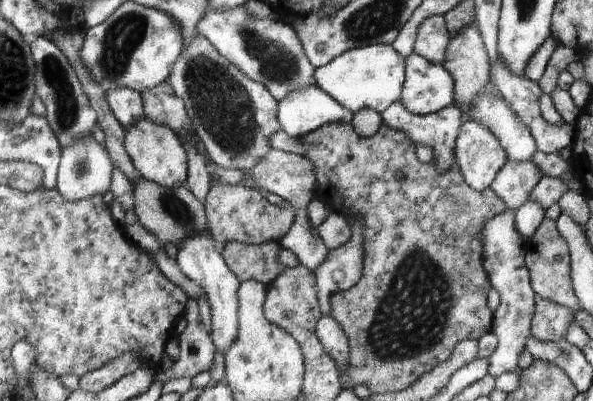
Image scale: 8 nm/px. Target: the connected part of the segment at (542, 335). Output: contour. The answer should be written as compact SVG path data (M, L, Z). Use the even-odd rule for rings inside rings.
M537 298L530 326L531 336L542 343L566 340L568 325L576 320L576 312L557 303Z

